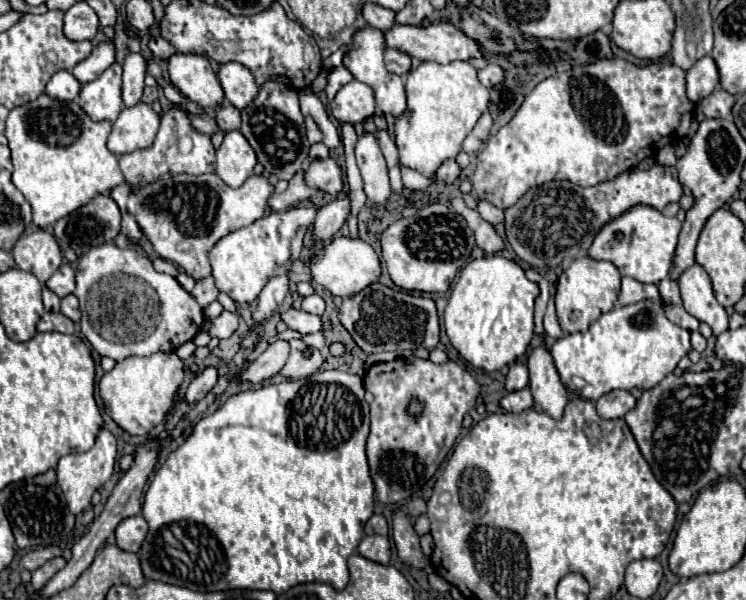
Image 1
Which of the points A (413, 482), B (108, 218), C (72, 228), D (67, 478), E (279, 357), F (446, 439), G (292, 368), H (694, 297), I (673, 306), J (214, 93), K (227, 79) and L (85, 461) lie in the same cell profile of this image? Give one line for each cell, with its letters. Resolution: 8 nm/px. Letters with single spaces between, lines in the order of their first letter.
A F
B C
D L
E
G
H
I
J
K

